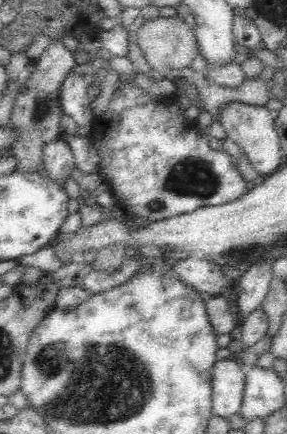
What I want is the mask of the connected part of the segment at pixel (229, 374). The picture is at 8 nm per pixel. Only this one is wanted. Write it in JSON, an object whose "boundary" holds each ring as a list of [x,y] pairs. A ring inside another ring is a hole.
{"boundary":[[[237,358],[216,361],[212,366],[212,408],[213,416],[228,418],[237,414],[243,401],[246,370]]]}

